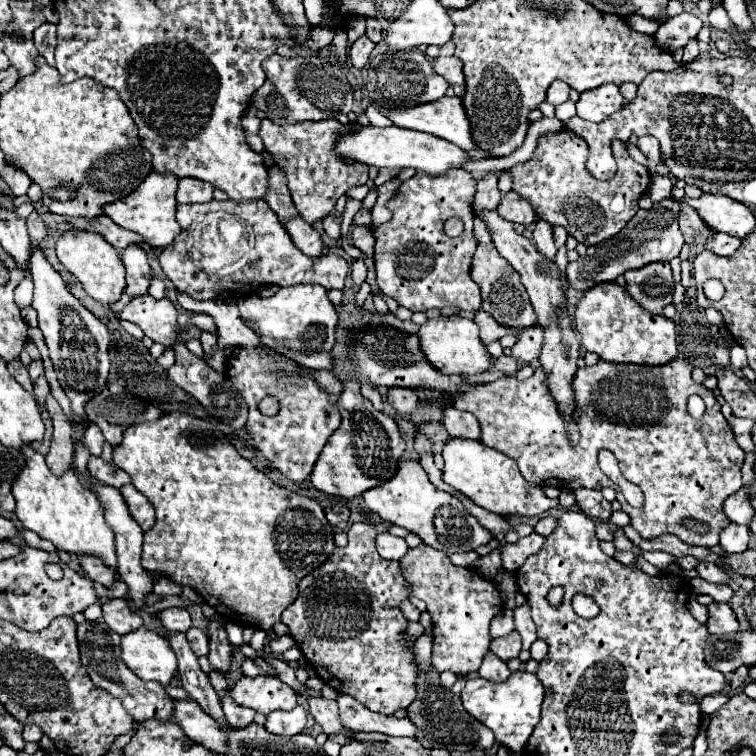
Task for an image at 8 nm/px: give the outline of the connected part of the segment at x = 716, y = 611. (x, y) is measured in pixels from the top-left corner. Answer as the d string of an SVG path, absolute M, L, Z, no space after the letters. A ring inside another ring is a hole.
M713 602L707 608L709 608L707 628L713 636L727 636L727 634L735 634L739 630L737 618L735 618L733 610L729 608L729 604Z

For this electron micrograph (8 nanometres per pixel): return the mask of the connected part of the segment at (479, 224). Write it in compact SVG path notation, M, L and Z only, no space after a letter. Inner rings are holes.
M478 217L474 218L474 236L479 243L489 243L492 238L487 230L486 224Z

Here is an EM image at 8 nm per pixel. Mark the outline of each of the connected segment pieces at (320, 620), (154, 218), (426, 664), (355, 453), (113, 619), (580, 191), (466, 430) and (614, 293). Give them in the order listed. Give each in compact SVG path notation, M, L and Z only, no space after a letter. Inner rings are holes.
M359 520L349 528L349 544L335 548L331 558L315 572L299 582L297 600L283 612L283 624L289 626L291 636L301 648L307 662L317 670L319 678L335 688L339 694L349 694L365 704L371 712L393 714L399 708L409 708L417 696L417 668L409 648L407 624L401 612L401 602L411 596L411 586L403 578L401 566L395 560L385 560L375 548L377 530L373 524Z
M151 172L151 176L147 176L145 184L139 186L135 192L131 192L125 200L117 200L111 204L105 204L105 214L119 226L123 226L125 230L137 232L139 236L143 236L145 244L149 244L151 248L167 248L175 236L181 232L181 226L175 220L175 192L177 192L177 176L175 174L159 174L159 172Z
M425 630L414 643L414 653L421 671L427 672L431 665L432 631Z
M345 388L339 396L337 408L341 412L341 426L331 434L331 440L327 440L319 460L315 462L311 482L325 494L355 498L367 488L375 488L393 476L405 452L405 442L399 434L397 422L391 416L375 410L361 390Z
M109 600L103 604L103 620L121 636L143 626L141 616L123 600Z
M571 130L545 134L539 140L533 156L527 162L509 168L509 174L513 178L513 190L535 208L535 212L537 212L537 216L541 220L547 220L551 226L563 226L579 244L595 246L595 244L599 244L603 240L609 240L611 236L615 236L617 232L621 232L625 228L625 224L639 210L639 204L637 204L639 198L647 192L647 188L651 184L649 170L645 166L637 164L629 156L629 152L625 148L625 142L613 140L611 142L611 150L613 150L613 158L617 162L617 172L609 180L597 180L585 166L587 156L589 156L589 146L587 146L587 142L581 136L577 136Z
M455 406L443 408L443 426L453 438L473 438L479 440L479 422L469 412Z
M601 282L583 294L575 308L575 326L581 332L583 348L599 354L605 362L659 366L677 356L673 320L641 308L617 282Z

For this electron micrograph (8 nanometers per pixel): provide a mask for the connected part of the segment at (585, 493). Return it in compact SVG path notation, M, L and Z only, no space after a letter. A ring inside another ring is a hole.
M579 488L575 490L575 500L577 506L591 518L601 518L607 520L613 512L610 502L607 502L601 494L601 490L587 490L587 488Z

